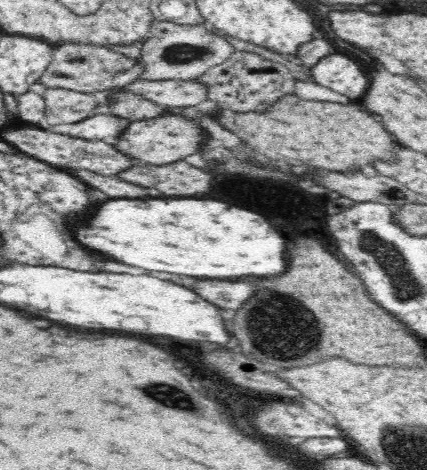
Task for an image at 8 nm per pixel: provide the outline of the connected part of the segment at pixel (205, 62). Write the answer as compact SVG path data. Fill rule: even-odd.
M157 18L142 41L139 59L145 72L139 78L145 80L191 81L200 77L208 68L224 63L235 52L227 39L215 35L204 24L185 26L174 21L159 21Z

